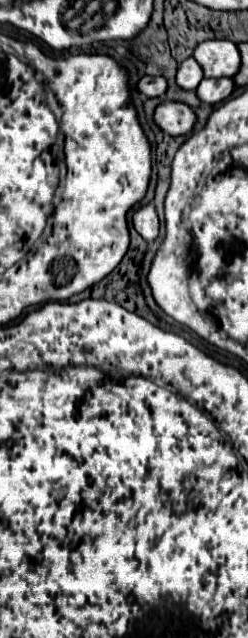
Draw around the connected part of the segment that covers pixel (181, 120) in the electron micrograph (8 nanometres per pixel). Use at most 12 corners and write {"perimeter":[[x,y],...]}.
{"perimeter":[[161,102],[155,124],[169,136],[187,134],[195,112],[183,102]]}

